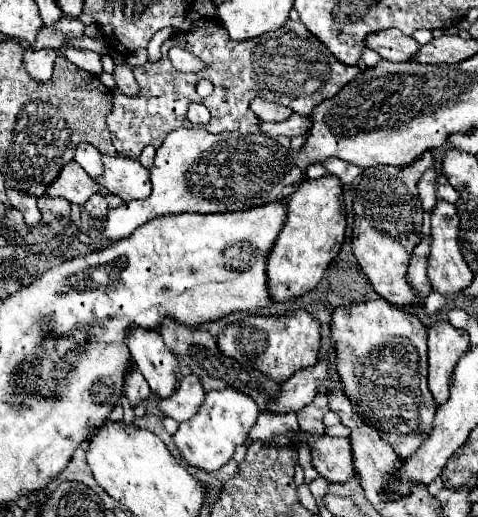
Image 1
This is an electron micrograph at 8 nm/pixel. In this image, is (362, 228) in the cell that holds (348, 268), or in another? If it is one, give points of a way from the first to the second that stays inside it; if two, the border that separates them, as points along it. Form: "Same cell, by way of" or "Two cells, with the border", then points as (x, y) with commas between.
Two cells, with the border (353, 251), (359, 266), (363, 269), (375, 292), (380, 297)

